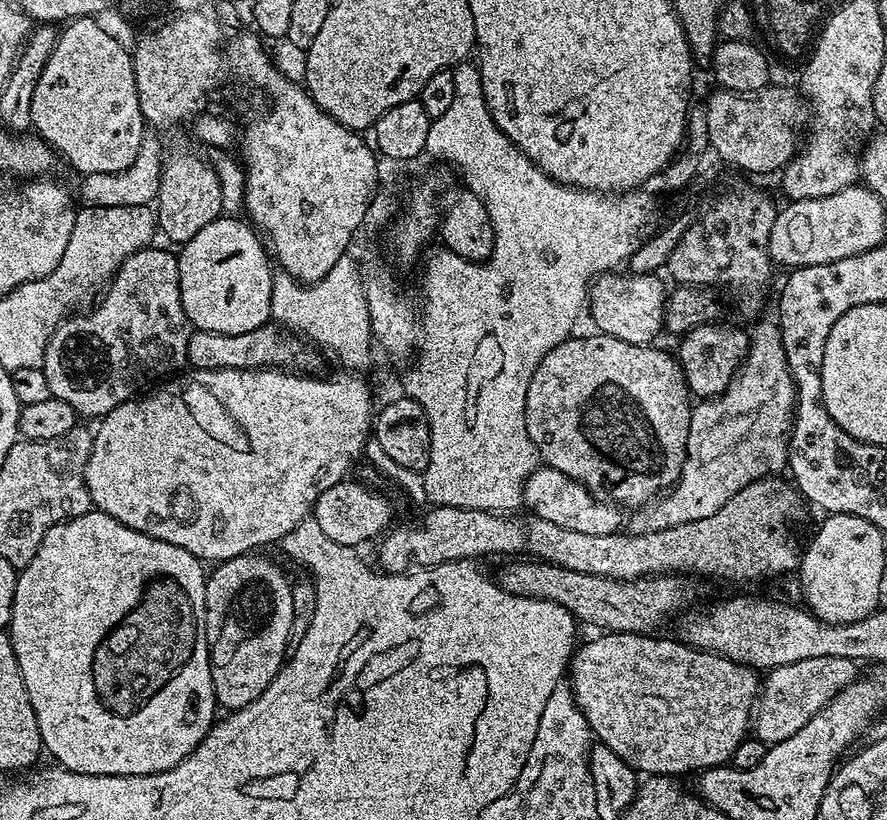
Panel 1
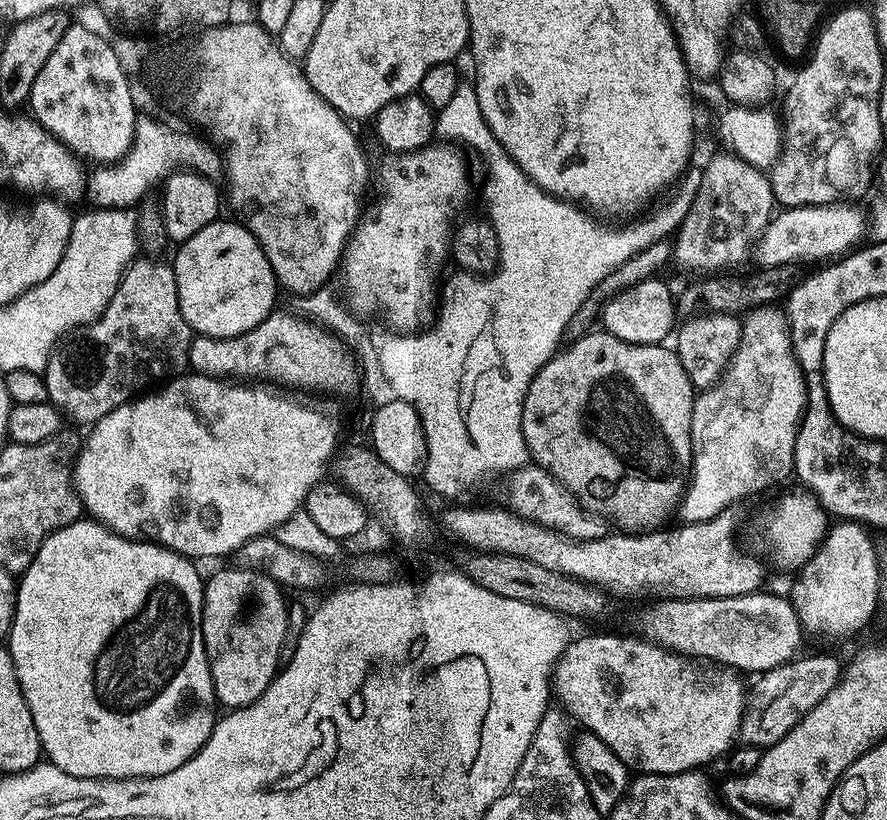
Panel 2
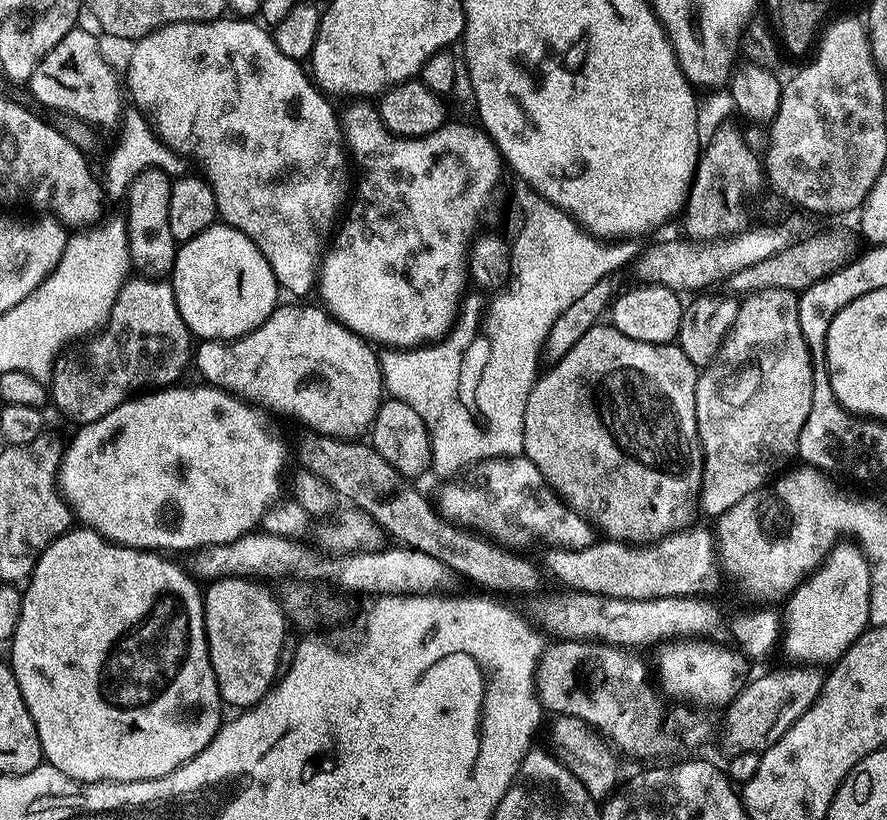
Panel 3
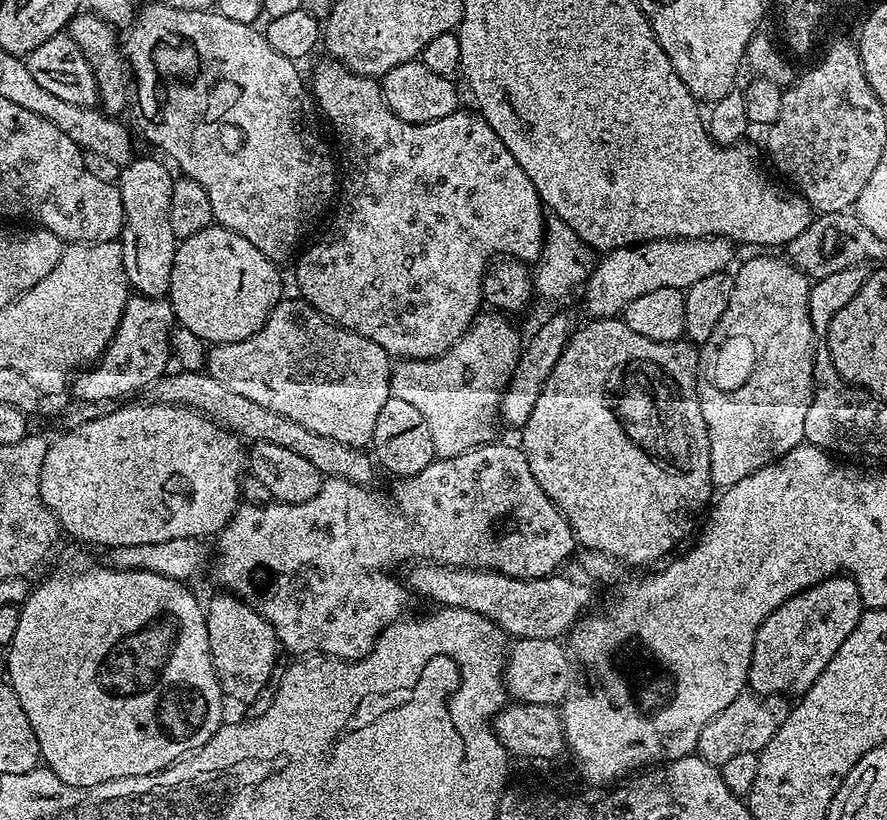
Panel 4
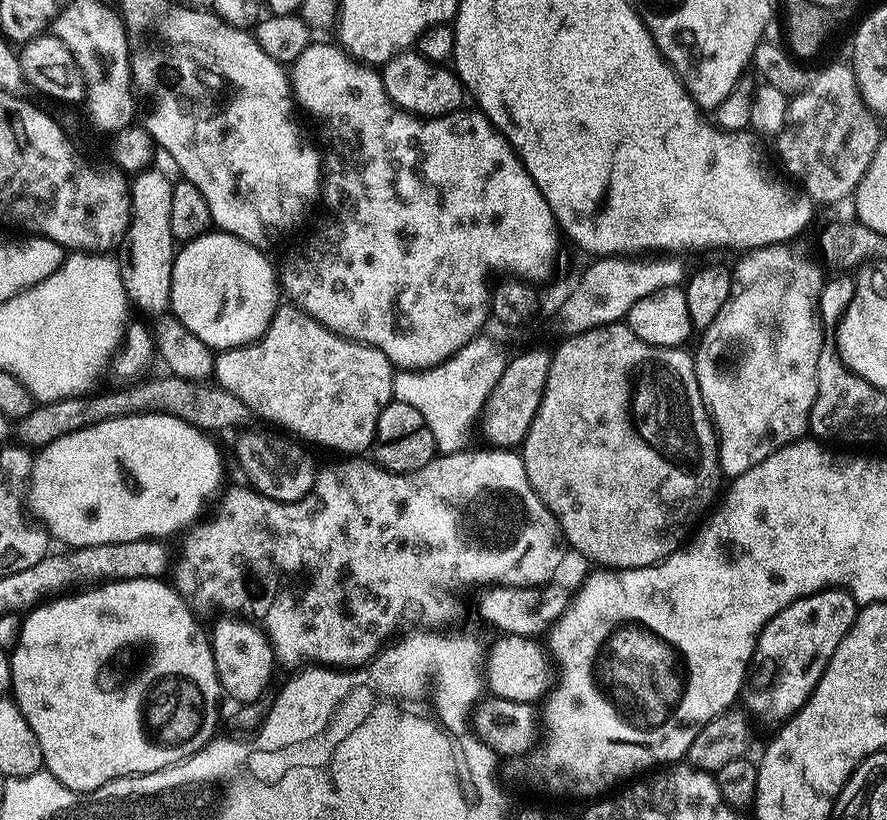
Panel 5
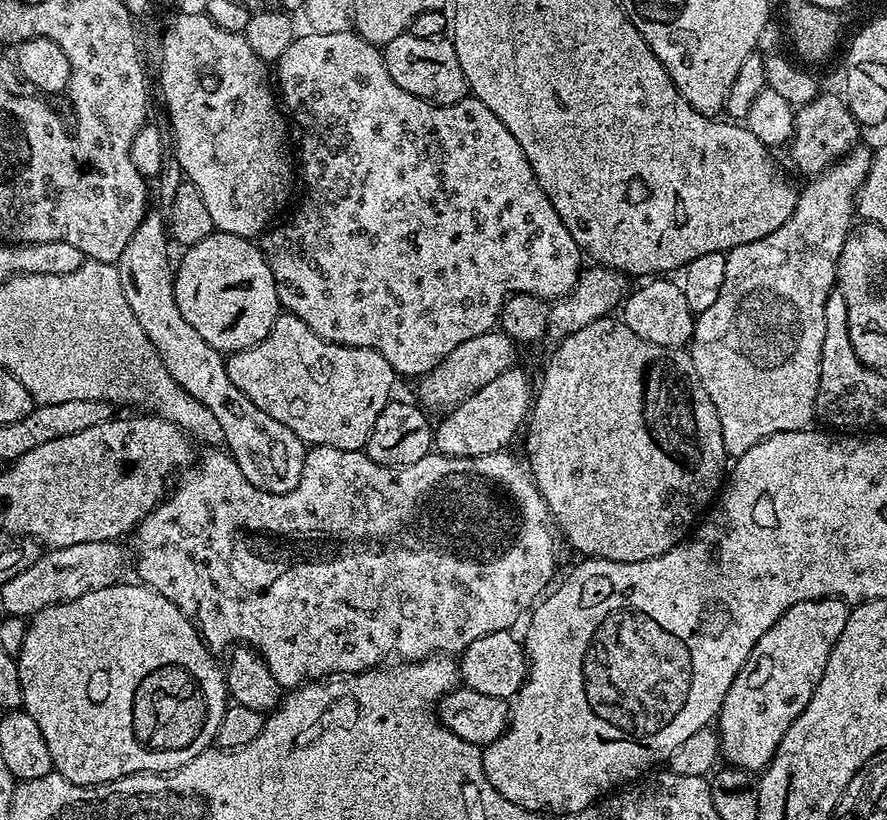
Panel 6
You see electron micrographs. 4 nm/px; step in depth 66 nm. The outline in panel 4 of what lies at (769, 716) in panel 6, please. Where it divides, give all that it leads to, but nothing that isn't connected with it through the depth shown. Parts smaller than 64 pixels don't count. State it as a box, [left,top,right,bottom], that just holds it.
[747,574,862,694]

